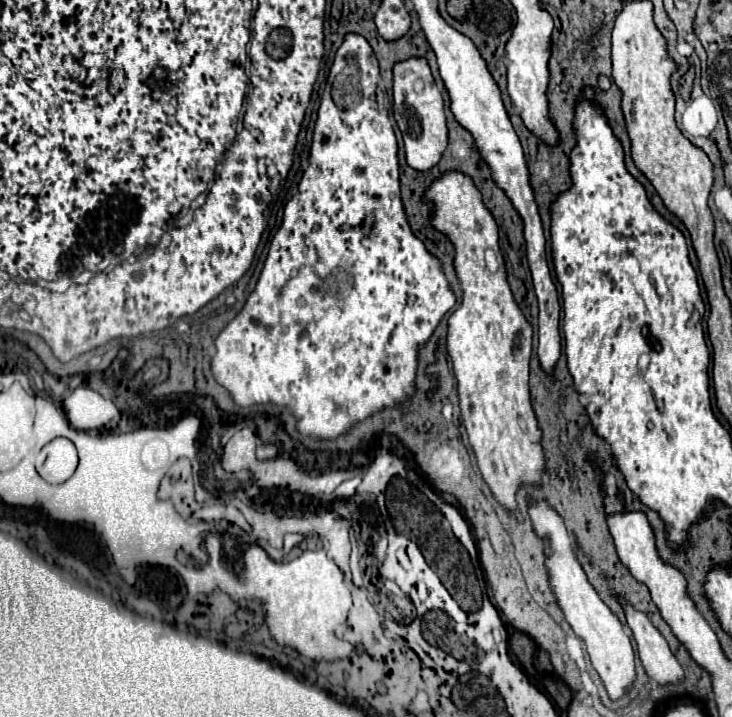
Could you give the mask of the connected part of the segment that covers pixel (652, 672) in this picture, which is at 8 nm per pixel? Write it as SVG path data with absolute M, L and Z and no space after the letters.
M617 596L617 602L621 604L627 626L633 632L633 638L637 642L637 652L641 658L641 664L645 672L657 680L659 684L677 684L683 680L683 670L679 662L675 660L673 652L669 650L665 638L659 634L659 630L651 624L651 620L635 610L625 598Z

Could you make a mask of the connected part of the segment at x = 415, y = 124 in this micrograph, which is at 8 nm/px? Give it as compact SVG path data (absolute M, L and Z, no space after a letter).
M411 56L393 66L393 118L403 134L407 164L415 170L429 170L439 160L447 146L447 124L443 96L435 86L425 58Z

